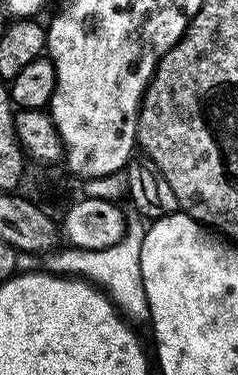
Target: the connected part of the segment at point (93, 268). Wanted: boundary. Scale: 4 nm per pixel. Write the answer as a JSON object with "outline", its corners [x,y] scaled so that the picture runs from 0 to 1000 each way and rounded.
{"outline":[[[542,611],[513,629],[513,640],[496,640],[496,651],[479,651],[462,661],[298,672],[303,677],[239,675],[231,680],[231,685],[239,683],[231,728],[252,736],[315,736],[399,757],[471,797],[471,811],[492,829],[517,832],[525,840],[555,837],[567,827],[601,829],[622,811],[597,757],[597,704],[588,701],[601,637],[601,611]]]}

